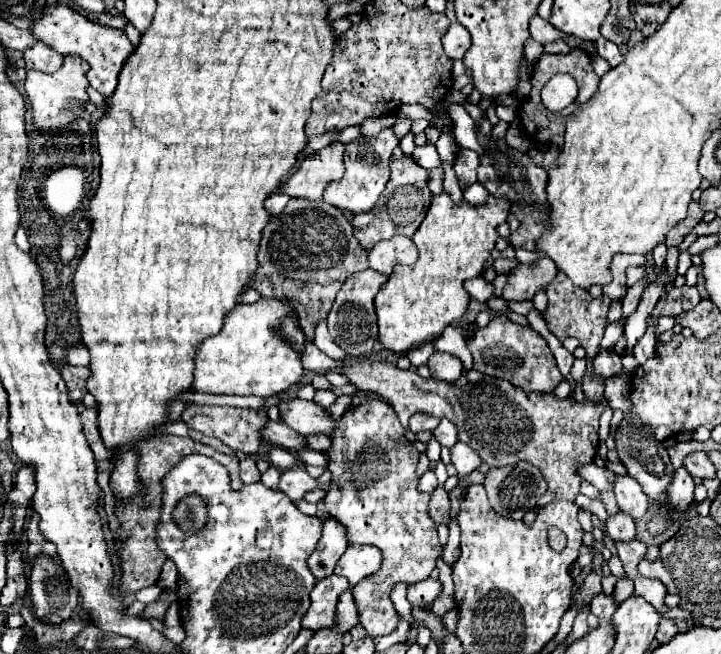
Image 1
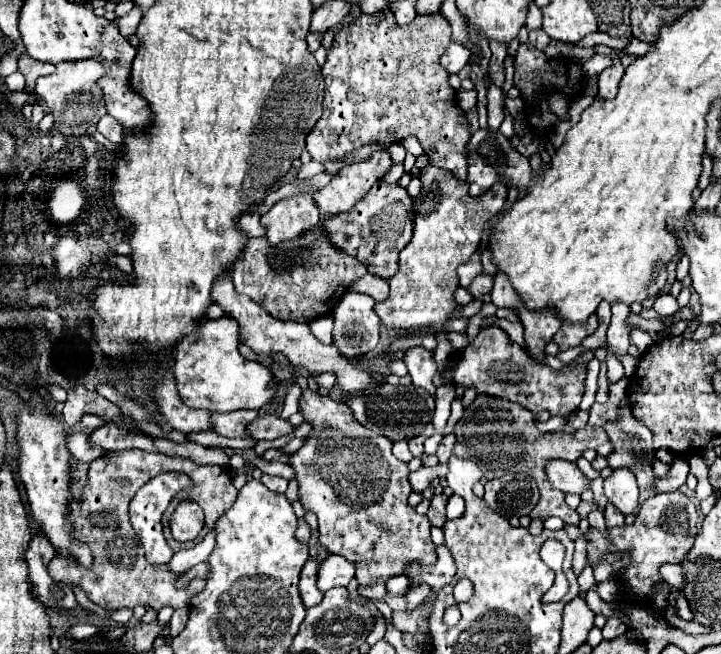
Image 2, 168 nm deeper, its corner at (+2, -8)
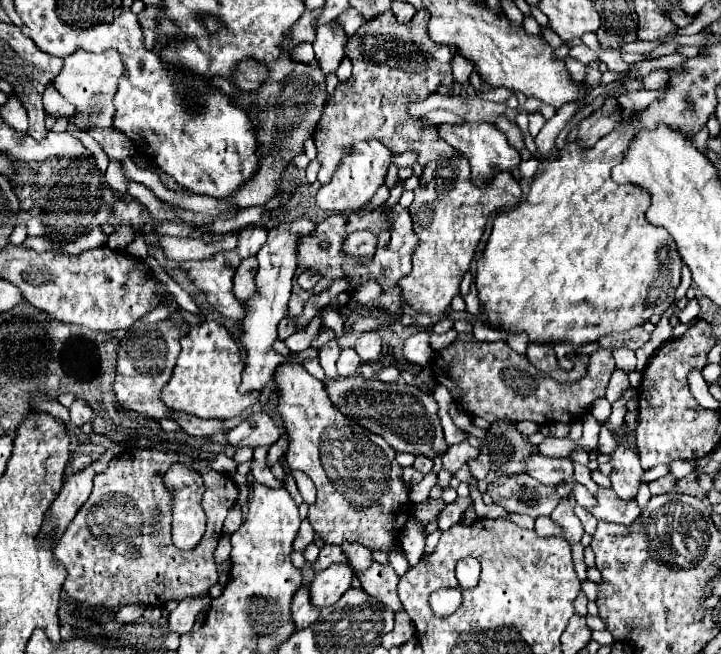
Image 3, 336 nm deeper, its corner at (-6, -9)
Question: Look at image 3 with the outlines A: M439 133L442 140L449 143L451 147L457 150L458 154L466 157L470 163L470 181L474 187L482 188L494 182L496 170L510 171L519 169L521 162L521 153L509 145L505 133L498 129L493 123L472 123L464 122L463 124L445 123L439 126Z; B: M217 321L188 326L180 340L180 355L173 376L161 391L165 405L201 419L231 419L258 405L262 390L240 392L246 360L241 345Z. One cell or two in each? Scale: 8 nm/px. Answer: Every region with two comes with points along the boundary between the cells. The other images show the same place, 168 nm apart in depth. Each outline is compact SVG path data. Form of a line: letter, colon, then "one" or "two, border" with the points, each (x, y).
A: one
B: one

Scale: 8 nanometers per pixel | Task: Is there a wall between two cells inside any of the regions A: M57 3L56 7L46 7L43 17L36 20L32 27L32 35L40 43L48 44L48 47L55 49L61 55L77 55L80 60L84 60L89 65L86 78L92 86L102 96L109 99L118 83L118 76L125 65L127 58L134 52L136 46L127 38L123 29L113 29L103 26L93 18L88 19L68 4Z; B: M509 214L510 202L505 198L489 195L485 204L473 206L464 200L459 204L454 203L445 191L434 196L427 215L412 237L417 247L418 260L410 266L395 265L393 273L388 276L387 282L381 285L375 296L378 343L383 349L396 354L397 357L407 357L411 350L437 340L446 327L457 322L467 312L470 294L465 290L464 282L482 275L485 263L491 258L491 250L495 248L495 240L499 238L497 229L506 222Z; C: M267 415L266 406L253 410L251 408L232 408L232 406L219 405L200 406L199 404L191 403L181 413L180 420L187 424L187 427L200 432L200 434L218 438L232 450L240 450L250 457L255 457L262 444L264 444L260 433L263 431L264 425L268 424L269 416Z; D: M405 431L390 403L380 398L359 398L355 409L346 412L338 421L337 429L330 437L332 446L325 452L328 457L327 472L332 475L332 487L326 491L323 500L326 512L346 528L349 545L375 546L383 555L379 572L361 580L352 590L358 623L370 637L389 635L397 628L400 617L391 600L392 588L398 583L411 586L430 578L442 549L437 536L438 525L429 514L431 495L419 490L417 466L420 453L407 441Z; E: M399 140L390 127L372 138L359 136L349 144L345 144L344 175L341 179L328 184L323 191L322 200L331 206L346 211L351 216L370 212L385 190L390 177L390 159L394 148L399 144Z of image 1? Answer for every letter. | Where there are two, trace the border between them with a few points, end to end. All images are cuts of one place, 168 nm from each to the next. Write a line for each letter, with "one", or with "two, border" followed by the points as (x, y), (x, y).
A: one
B: one
C: one
D: one
E: one

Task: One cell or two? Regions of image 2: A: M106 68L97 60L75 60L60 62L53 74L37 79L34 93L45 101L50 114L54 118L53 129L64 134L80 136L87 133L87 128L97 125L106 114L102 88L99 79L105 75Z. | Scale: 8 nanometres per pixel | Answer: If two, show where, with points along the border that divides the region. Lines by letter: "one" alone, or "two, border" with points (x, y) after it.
A: one

